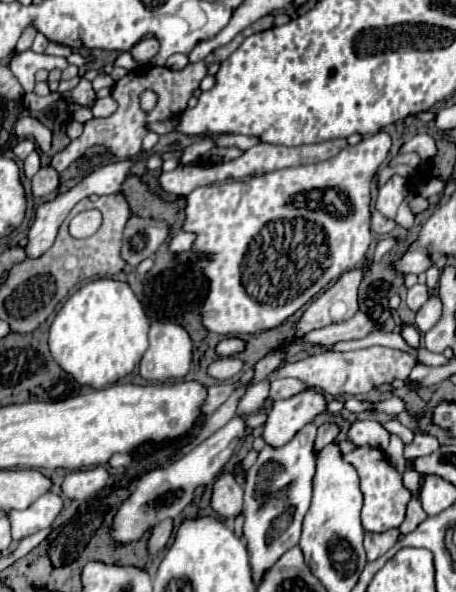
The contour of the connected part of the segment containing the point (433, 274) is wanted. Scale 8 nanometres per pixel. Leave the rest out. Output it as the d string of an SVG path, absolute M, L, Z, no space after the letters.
M432 265L432 269L426 271L428 275L428 281L426 281L426 287L428 287L428 297L436 295L436 285L438 285L438 279L440 279L440 271L436 265Z

